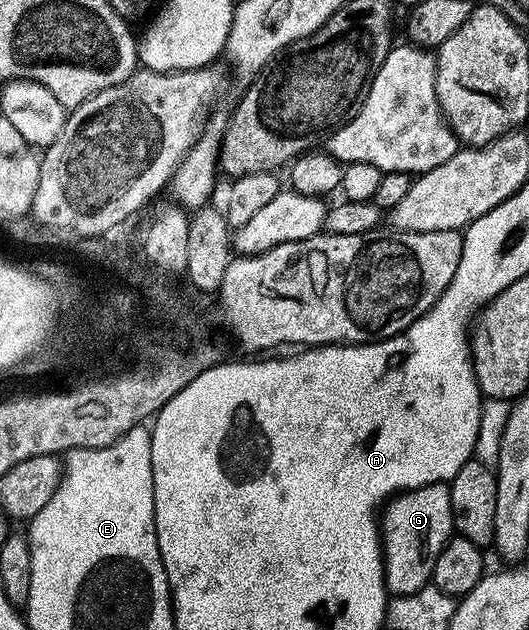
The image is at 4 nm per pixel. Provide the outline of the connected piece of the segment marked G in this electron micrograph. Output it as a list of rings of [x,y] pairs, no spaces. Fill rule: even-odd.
[[[428,484],[392,497],[380,513],[379,527],[386,589],[394,597],[415,594],[432,581],[435,558],[439,558],[455,532],[449,484]]]

